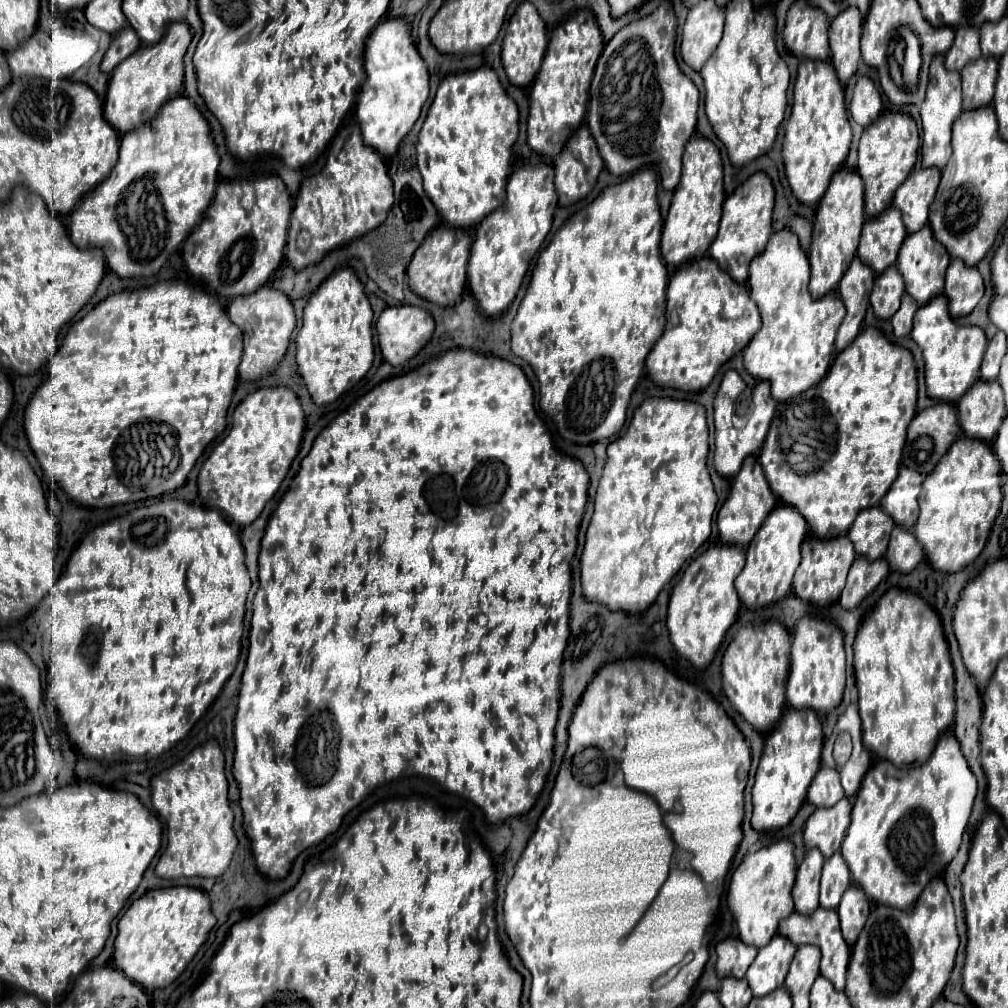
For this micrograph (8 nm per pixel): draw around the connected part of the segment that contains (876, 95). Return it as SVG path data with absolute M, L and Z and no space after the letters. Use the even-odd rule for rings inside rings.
M862 76L852 96L852 106L850 106L852 118L862 128L868 128L880 116L880 110L882 110L882 98L876 84L868 76Z

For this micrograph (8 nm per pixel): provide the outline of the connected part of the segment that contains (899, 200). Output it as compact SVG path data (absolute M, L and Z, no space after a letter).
M920 168L914 170L896 190L894 206L902 212L902 220L910 234L918 232L928 224L928 206L934 200L938 184L940 184L938 168Z

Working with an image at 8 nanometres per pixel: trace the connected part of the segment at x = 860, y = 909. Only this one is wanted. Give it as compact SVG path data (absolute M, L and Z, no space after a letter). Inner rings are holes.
M852 884L848 888L848 892L844 892L842 902L838 906L842 936L848 942L848 946L856 944L856 940L866 924L868 914L870 914L870 902L866 900L864 892L860 892L860 888L856 888L856 884Z

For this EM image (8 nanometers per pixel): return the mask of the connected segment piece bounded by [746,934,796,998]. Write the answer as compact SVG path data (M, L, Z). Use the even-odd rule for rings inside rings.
M778 934L774 936L772 942L768 942L764 948L758 950L756 960L746 972L746 980L756 998L766 996L768 992L774 992L776 988L784 986L794 952L796 946Z

